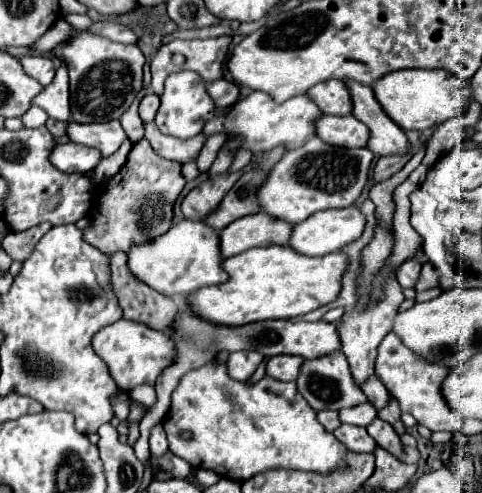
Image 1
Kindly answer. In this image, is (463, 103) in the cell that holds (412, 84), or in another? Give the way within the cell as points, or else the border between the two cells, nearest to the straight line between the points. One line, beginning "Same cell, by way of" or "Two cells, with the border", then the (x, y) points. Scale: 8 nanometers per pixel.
Same cell, by way of (444, 100)

